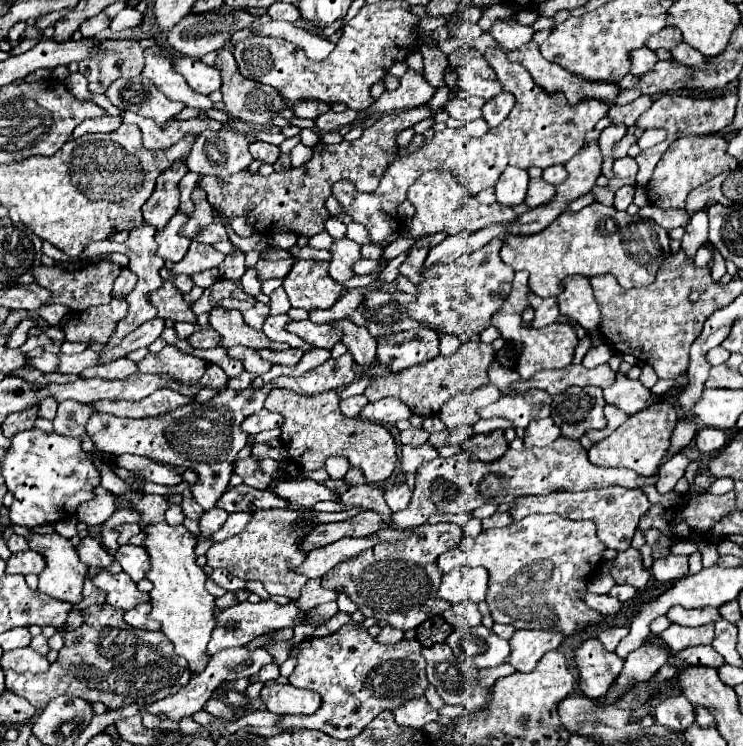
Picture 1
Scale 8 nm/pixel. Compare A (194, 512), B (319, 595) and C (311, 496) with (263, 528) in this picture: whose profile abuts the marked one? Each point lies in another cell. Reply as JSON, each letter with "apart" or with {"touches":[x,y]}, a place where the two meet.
{"A":"apart","B":{"touches":[301,589]},"C":{"touches":[298,509]}}

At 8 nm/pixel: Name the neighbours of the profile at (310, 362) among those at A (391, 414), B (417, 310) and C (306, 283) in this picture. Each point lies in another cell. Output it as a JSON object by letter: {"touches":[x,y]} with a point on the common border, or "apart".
{"A":"apart","B":"apart","C":"apart"}

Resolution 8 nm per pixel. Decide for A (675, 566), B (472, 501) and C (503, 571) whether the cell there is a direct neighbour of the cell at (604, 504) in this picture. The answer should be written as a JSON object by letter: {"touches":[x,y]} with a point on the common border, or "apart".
{"A":"apart","B":{"touches":[578,491]},"C":{"touches":[570,519]}}

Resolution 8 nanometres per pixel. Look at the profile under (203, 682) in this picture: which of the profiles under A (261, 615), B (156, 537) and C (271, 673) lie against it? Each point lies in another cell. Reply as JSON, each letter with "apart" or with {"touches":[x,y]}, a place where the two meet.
{"A":{"touches":[229,647]},"B":{"touches":[204,667]},"C":{"touches":[260,669]}}

